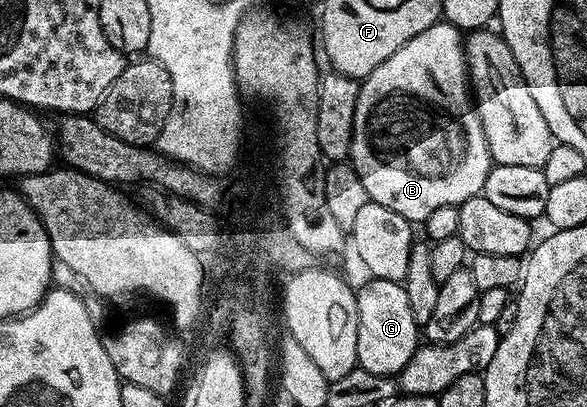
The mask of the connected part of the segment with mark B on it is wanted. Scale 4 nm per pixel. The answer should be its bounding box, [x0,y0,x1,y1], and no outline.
[347,19,493,223]

